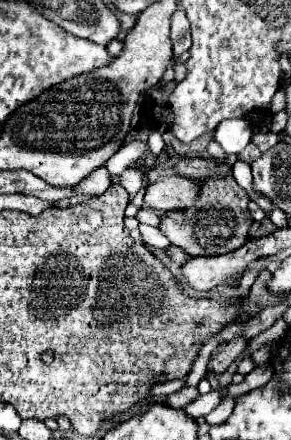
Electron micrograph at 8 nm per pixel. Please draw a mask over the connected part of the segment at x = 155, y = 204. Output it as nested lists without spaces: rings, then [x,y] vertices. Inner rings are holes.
[[[159,177],[145,189],[145,205],[155,211],[173,211],[191,207],[199,187],[185,177]]]

